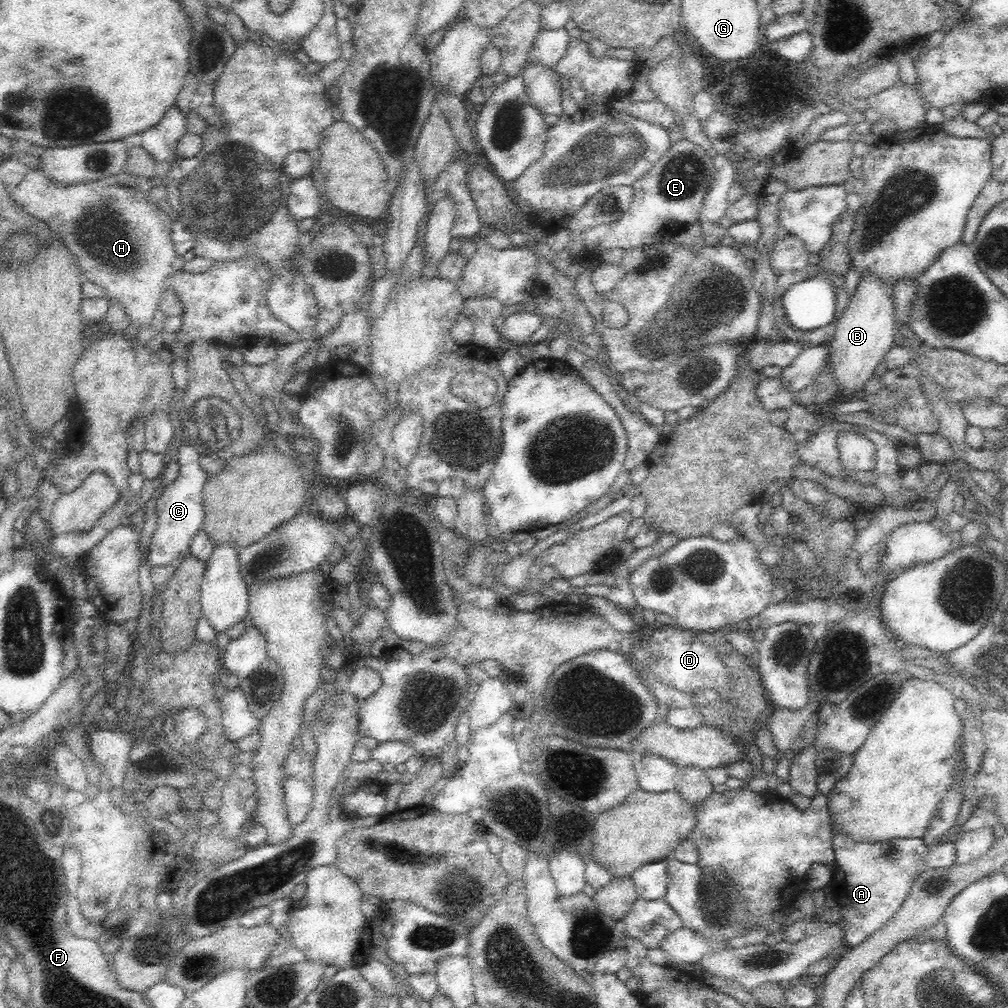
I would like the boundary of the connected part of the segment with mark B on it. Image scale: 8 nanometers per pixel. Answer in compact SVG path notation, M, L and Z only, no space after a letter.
M865 274L858 283L856 292L852 294L850 298L850 304L848 308L844 310L842 316L839 316L835 321L838 322L836 326L836 334L830 342L830 358L831 371L837 385L840 388L840 392L852 397L856 391L860 391L868 378L874 375L876 366L880 364L885 358L885 355L898 343L898 323L896 323L896 305L894 305L894 297L892 297L892 288L890 285L882 282L882 280L876 277L876 274Z

